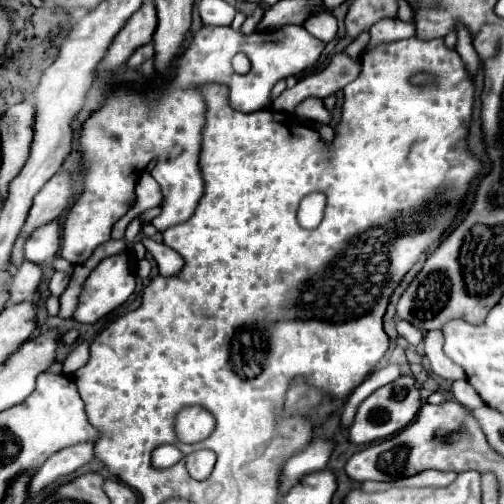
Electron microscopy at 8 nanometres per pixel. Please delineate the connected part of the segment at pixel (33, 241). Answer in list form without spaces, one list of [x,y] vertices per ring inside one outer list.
[[[55,218],[43,226],[39,226],[25,240],[25,258],[35,260],[35,264],[49,262],[61,248],[61,220]]]

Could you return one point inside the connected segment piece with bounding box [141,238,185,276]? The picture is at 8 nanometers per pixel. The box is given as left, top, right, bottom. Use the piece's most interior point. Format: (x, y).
(170, 263)

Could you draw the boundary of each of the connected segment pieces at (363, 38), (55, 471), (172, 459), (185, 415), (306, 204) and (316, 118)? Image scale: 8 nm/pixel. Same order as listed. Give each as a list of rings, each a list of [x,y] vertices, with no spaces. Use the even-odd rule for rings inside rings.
[[[363,32],[357,40],[353,40],[353,42],[345,48],[345,54],[347,54],[351,60],[359,60],[361,54],[363,54],[363,50],[365,50],[365,46],[367,46],[367,42],[369,42],[369,34]]]
[[[77,444],[71,448],[63,448],[61,452],[53,454],[29,480],[29,496],[37,496],[41,490],[45,490],[49,484],[53,484],[57,478],[73,474],[87,462],[95,458],[93,444]]]
[[[161,444],[161,446],[157,446],[155,450],[153,450],[153,454],[151,454],[151,464],[155,466],[155,468],[169,468],[169,466],[173,466],[173,464],[177,464],[179,460],[181,460],[181,452],[179,452],[179,448],[177,446],[173,446],[173,444]]]
[[[187,406],[177,414],[177,438],[187,444],[205,440],[215,430],[215,418],[201,406]]]
[[[313,192],[309,196],[305,196],[305,200],[299,206],[299,224],[303,228],[315,228],[321,218],[323,218],[323,210],[325,210],[325,196],[319,192]]]
[[[307,98],[307,100],[303,100],[295,108],[295,114],[299,118],[303,118],[303,120],[313,120],[313,122],[319,122],[319,124],[331,124],[331,114],[325,108],[321,98]]]

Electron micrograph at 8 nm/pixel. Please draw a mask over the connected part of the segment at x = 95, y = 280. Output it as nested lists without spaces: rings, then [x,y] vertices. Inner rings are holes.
[[[129,252],[116,254],[102,260],[85,280],[85,286],[83,286],[83,292],[79,298],[79,306],[73,314],[73,318],[79,322],[85,322],[85,324],[91,324],[91,322],[97,322],[99,318],[103,318],[105,314],[109,314],[111,310],[115,310],[117,306],[121,306],[135,290],[133,266],[135,266],[135,260]]]

